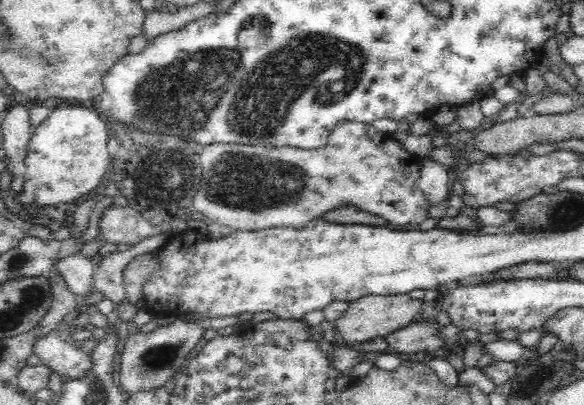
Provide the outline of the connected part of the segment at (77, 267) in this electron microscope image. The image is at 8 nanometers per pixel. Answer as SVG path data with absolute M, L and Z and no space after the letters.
M75 253L57 261L51 270L55 270L63 277L69 290L72 290L72 293L79 300L93 293L90 292L90 288L93 284L94 265L91 263L90 258Z

